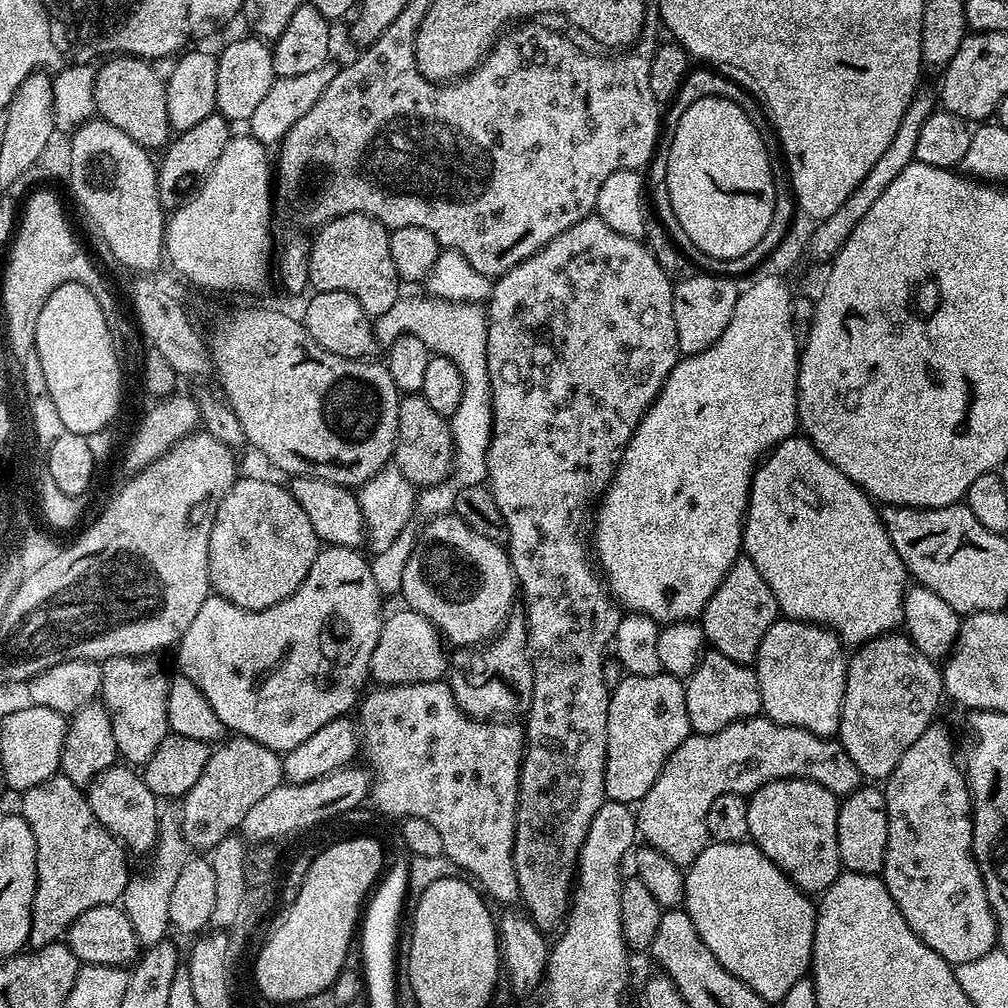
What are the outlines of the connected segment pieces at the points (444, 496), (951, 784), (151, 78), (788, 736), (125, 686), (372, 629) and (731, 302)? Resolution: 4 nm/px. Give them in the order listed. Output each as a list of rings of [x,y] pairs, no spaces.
[[[431,294],[424,296],[401,295],[400,299],[386,310],[386,314],[375,317],[374,331],[377,345],[387,346],[394,342],[402,334],[414,334],[426,342],[429,352],[437,356],[450,358],[454,366],[458,366],[458,374],[462,382],[462,398],[458,398],[458,410],[450,417],[452,425],[452,471],[448,473],[446,480],[438,484],[431,484],[429,488],[419,489],[416,493],[415,515],[421,516],[421,521],[433,520],[436,516],[447,516],[454,506],[454,494],[462,490],[462,486],[474,486],[484,484],[488,479],[488,447],[492,441],[492,395],[490,394],[490,374],[486,362],[486,334],[488,333],[488,314],[483,303],[467,304],[461,300],[438,300]]]
[[[939,726],[927,728],[922,734],[922,738],[918,738],[918,742],[914,742],[914,746],[910,746],[910,750],[906,750],[906,754],[902,754],[898,766],[894,766],[894,770],[889,774],[882,791],[888,811],[888,841],[886,842],[886,862],[884,863],[882,879],[886,890],[890,890],[890,898],[894,898],[902,918],[906,918],[910,930],[914,930],[914,934],[918,934],[918,938],[922,938],[922,942],[926,942],[926,946],[930,946],[930,950],[934,950],[945,962],[953,966],[971,962],[995,949],[998,944],[996,919],[992,913],[990,898],[986,894],[986,886],[980,873],[980,867],[976,865],[976,859],[972,853],[972,795],[968,793],[968,781],[961,765],[959,768],[952,761],[952,740],[948,737],[947,730],[939,728]]]
[[[113,56],[97,67],[92,89],[99,119],[110,122],[110,126],[118,126],[122,134],[130,134],[130,138],[134,138],[134,142],[142,147],[160,150],[170,140],[164,89],[166,80],[152,68],[155,67],[139,56]]]
[[[763,714],[751,716],[714,734],[690,734],[670,754],[654,786],[635,809],[639,839],[675,864],[693,864],[710,843],[706,814],[710,814],[714,798],[722,798],[722,794],[748,798],[775,780],[812,780],[838,798],[855,792],[862,784],[858,766],[854,766],[839,739],[810,734],[810,730],[798,726],[775,724]]]
[[[155,655],[115,656],[103,661],[100,696],[114,726],[114,742],[119,759],[128,766],[142,766],[158,750],[162,738],[170,734],[166,698],[169,673],[160,669]]]
[[[321,547],[319,554],[316,555],[314,566],[310,566],[302,586],[298,586],[298,590],[294,590],[294,594],[290,594],[282,602],[262,610],[246,610],[242,606],[234,606],[234,602],[215,594],[209,594],[206,602],[202,602],[202,610],[198,610],[194,622],[190,622],[186,634],[179,642],[179,671],[186,678],[190,678],[190,682],[194,682],[194,686],[198,686],[202,690],[202,694],[206,694],[206,702],[210,702],[210,706],[214,706],[214,714],[218,714],[218,718],[222,718],[224,727],[229,733],[245,736],[270,750],[283,754],[294,750],[294,746],[302,746],[302,742],[306,742],[306,738],[310,738],[310,734],[322,730],[322,726],[326,726],[326,722],[351,713],[351,708],[353,711],[357,707],[358,701],[365,691],[364,683],[369,683],[370,680],[368,667],[370,658],[374,654],[374,646],[378,646],[378,634],[382,623],[380,584],[376,581],[376,576],[372,573],[367,558],[369,559],[363,551],[355,548]]]
[[[696,274],[700,276],[688,276],[685,280],[677,279],[672,289],[672,301],[674,302],[674,326],[678,330],[678,342],[680,351],[684,356],[693,356],[718,342],[730,322],[730,314],[734,314],[734,306],[738,302],[741,289],[736,288],[737,281],[727,276],[715,274]]]

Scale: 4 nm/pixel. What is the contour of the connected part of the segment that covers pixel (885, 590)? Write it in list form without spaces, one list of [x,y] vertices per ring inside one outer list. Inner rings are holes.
[[[803,434],[786,438],[756,465],[748,512],[744,515],[743,551],[746,559],[758,566],[758,574],[766,578],[777,609],[787,619],[822,624],[848,646],[862,645],[901,627],[904,593],[910,577],[875,507],[872,497],[850,482],[838,466],[822,458],[820,451]]]

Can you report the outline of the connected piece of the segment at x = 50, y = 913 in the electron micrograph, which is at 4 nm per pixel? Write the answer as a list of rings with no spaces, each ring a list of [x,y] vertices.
[[[63,774],[52,776],[46,782],[34,786],[30,791],[23,793],[21,800],[24,801],[21,802],[19,811],[22,813],[24,821],[30,826],[30,830],[34,830],[34,842],[36,843],[36,893],[32,903],[32,925],[30,926],[27,942],[27,947],[35,950],[45,948],[47,944],[57,943],[67,933],[70,925],[78,918],[78,914],[86,914],[86,910],[90,910],[94,906],[116,904],[123,897],[130,879],[130,871],[128,872],[128,859],[130,859],[130,856],[124,845],[104,827],[102,822],[98,822],[98,818],[94,818],[94,810],[90,810],[87,795],[82,791],[81,785],[70,782]]]

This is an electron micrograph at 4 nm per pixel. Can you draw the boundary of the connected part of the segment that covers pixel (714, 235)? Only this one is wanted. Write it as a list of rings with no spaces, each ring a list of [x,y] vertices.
[[[725,96],[698,98],[694,106],[681,112],[675,120],[674,138],[668,151],[666,186],[670,194],[670,206],[674,206],[674,218],[682,230],[686,230],[690,242],[710,254],[710,258],[729,260],[742,258],[762,242],[762,234],[770,230],[770,218],[774,218],[776,183],[772,177],[772,163],[766,154],[766,146],[760,137],[760,129],[750,122],[746,110]]]

